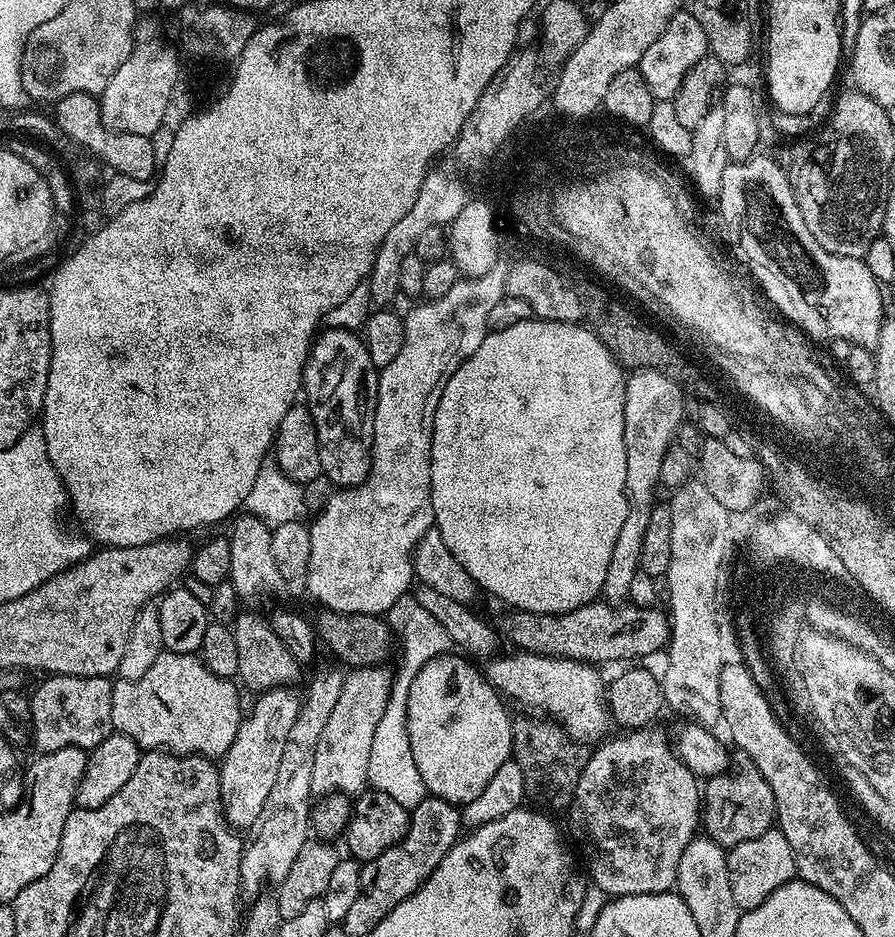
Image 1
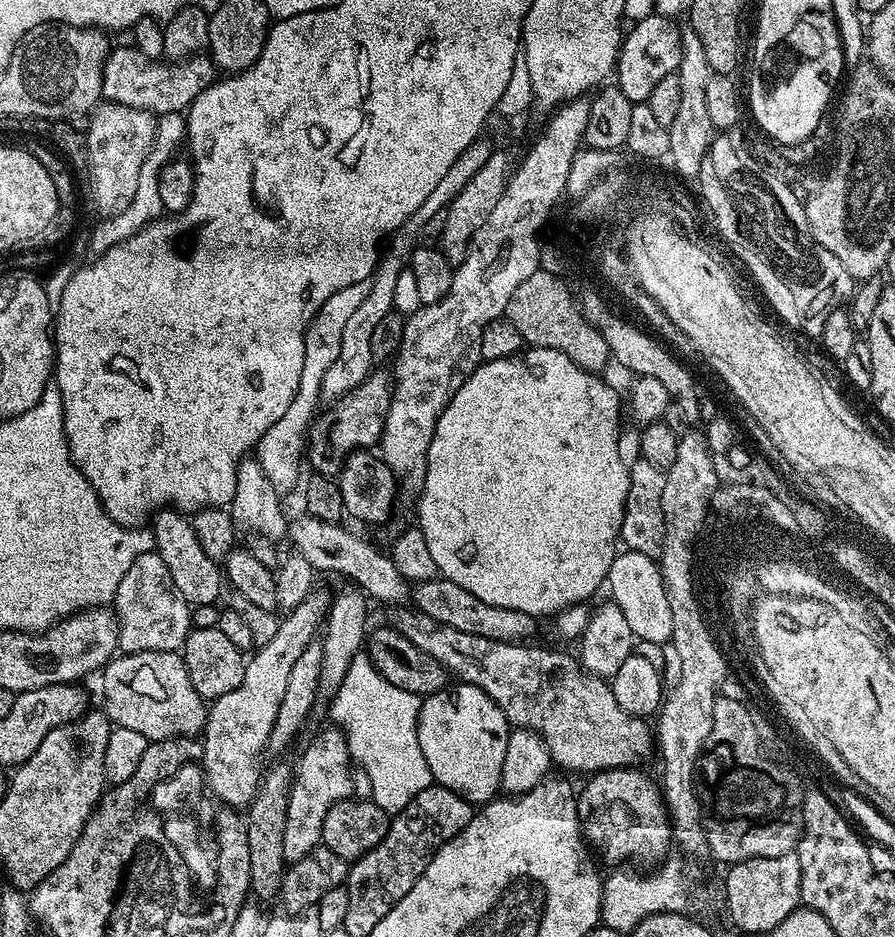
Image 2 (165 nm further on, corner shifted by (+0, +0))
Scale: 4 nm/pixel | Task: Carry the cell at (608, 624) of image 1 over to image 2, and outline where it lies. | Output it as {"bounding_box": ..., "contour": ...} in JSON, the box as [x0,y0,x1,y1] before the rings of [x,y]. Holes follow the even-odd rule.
{"bounding_box":[412,578,537,644],"contour":[[[443,578],[419,581],[413,587],[412,602],[428,617],[456,630],[462,630],[463,634],[481,635],[482,638],[506,644],[527,641],[528,632],[534,631],[537,624],[533,616],[522,610],[510,610],[506,606],[490,606],[490,602],[482,602],[482,598],[474,598],[470,590],[462,590],[462,586]]]}

